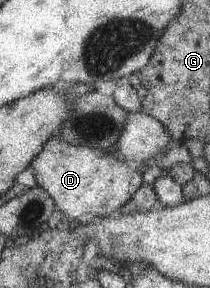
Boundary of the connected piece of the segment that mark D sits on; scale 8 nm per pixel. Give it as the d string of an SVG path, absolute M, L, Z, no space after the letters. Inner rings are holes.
M57 137L48 138L30 165L38 184L52 200L56 211L64 218L82 220L90 213L108 217L120 209L142 185L142 173L110 151L71 145Z

